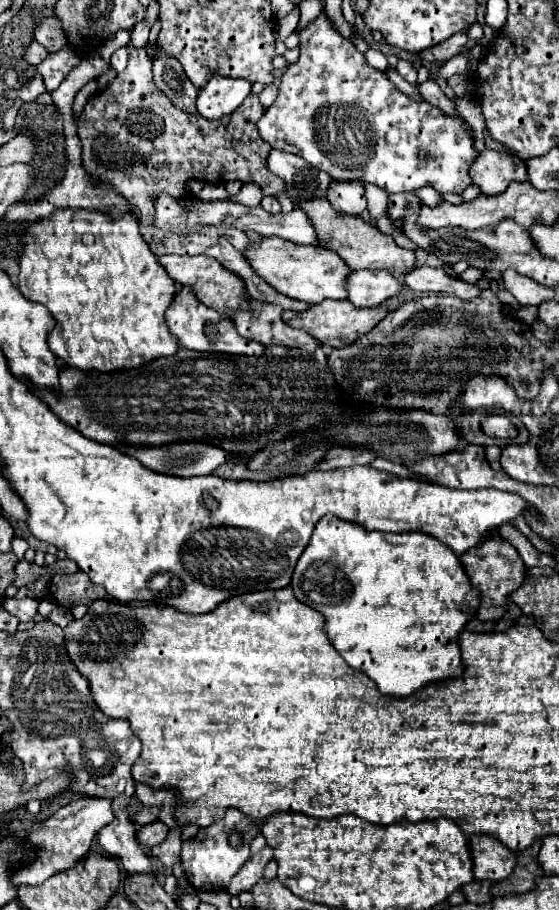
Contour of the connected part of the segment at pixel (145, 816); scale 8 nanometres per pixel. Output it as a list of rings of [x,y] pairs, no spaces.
[[[141,808],[131,820],[133,820],[133,824],[137,824],[137,826],[145,826],[145,824],[155,822],[157,818],[159,818],[159,808]]]

